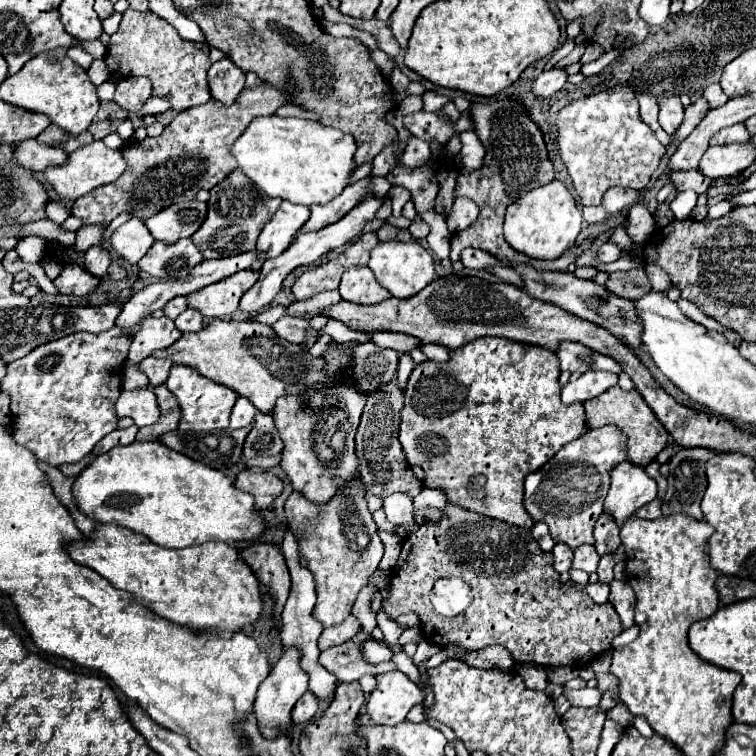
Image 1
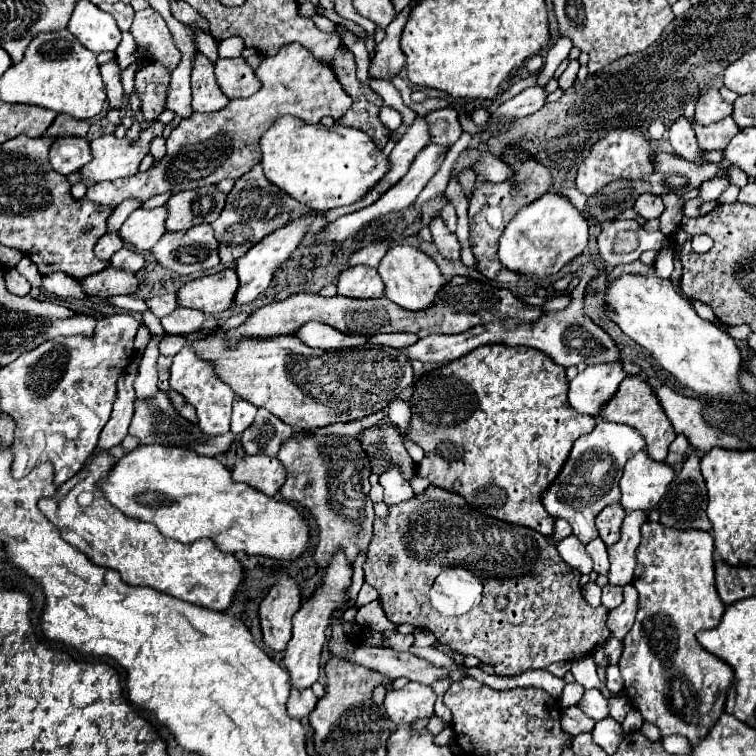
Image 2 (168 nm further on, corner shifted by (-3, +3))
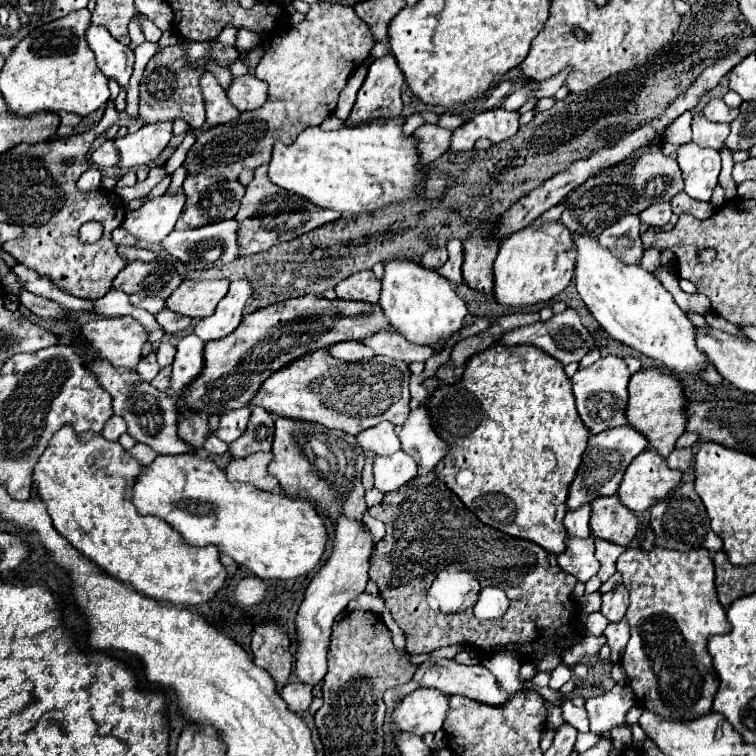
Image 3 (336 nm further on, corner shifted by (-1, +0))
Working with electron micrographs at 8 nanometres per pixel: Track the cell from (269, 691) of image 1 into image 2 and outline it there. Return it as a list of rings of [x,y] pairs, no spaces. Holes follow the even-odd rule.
[[[343,552],[335,554],[333,562],[329,564],[329,568],[325,570],[325,576],[321,580],[321,588],[315,590],[313,598],[307,600],[299,612],[293,616],[293,636],[285,648],[285,656],[283,656],[283,664],[291,676],[291,686],[293,688],[307,688],[313,682],[317,682],[319,678],[319,656],[321,656],[321,648],[325,644],[325,632],[327,632],[327,624],[331,614],[347,600],[345,592],[351,584],[351,566],[347,564]]]

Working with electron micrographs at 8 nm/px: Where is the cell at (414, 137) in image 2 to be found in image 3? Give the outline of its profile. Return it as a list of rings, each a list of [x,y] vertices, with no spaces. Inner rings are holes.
[[[423,125],[415,131],[415,137],[419,139],[419,151],[421,151],[421,159],[425,163],[431,163],[435,159],[439,159],[443,153],[449,151],[451,147],[451,129],[443,129],[439,125]]]

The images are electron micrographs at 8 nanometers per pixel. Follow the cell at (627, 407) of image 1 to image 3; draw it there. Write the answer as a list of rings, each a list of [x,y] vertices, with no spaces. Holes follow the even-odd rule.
[[[641,369],[635,375],[631,375],[629,381],[629,405],[627,405],[627,419],[629,425],[641,431],[653,449],[657,449],[659,455],[669,457],[669,453],[675,449],[675,441],[685,433],[687,427],[687,395],[679,379],[673,375],[661,373],[661,369]]]

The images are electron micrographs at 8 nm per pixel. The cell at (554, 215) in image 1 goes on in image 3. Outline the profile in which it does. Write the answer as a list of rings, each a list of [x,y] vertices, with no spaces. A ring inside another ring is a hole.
[[[561,223],[549,225],[529,225],[523,231],[509,235],[497,253],[493,263],[493,297],[503,307],[529,307],[545,303],[559,295],[575,271],[575,253],[573,253],[571,231]]]

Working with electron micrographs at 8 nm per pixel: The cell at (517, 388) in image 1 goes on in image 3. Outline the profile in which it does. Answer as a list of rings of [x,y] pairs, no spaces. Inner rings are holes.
[[[491,345],[489,349],[473,355],[465,367],[465,373],[463,373],[463,379],[461,383],[455,383],[455,385],[445,385],[445,387],[439,387],[431,397],[429,397],[429,411],[431,411],[431,417],[433,417],[433,425],[435,425],[435,431],[439,433],[441,439],[445,439],[449,443],[449,455],[437,465],[435,473],[447,483],[447,487],[463,499],[463,503],[489,527],[493,529],[499,529],[501,533],[505,535],[511,535],[511,537],[517,537],[517,539],[525,539],[525,541],[531,541],[531,543],[537,543],[539,547],[543,547],[545,551],[553,553],[553,555],[561,555],[561,551],[565,551],[565,539],[567,539],[567,531],[563,527],[563,517],[567,513],[567,507],[565,507],[565,499],[567,499],[567,491],[569,491],[569,483],[573,481],[575,473],[577,473],[577,467],[581,465],[581,455],[587,447],[587,439],[589,439],[589,431],[585,429],[585,425],[581,423],[579,415],[577,415],[577,409],[575,409],[575,397],[573,397],[573,391],[571,391],[571,381],[569,377],[565,375],[563,371],[563,365],[553,359],[551,355],[545,355],[541,349],[533,347],[533,345],[515,345],[515,347],[509,347],[509,345]]]

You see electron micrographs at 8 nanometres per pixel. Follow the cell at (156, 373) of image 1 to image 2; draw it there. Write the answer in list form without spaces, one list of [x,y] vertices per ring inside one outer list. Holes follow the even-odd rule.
[[[159,356],[157,370],[159,370],[159,388],[163,392],[169,392],[169,368],[171,368],[171,358]]]

